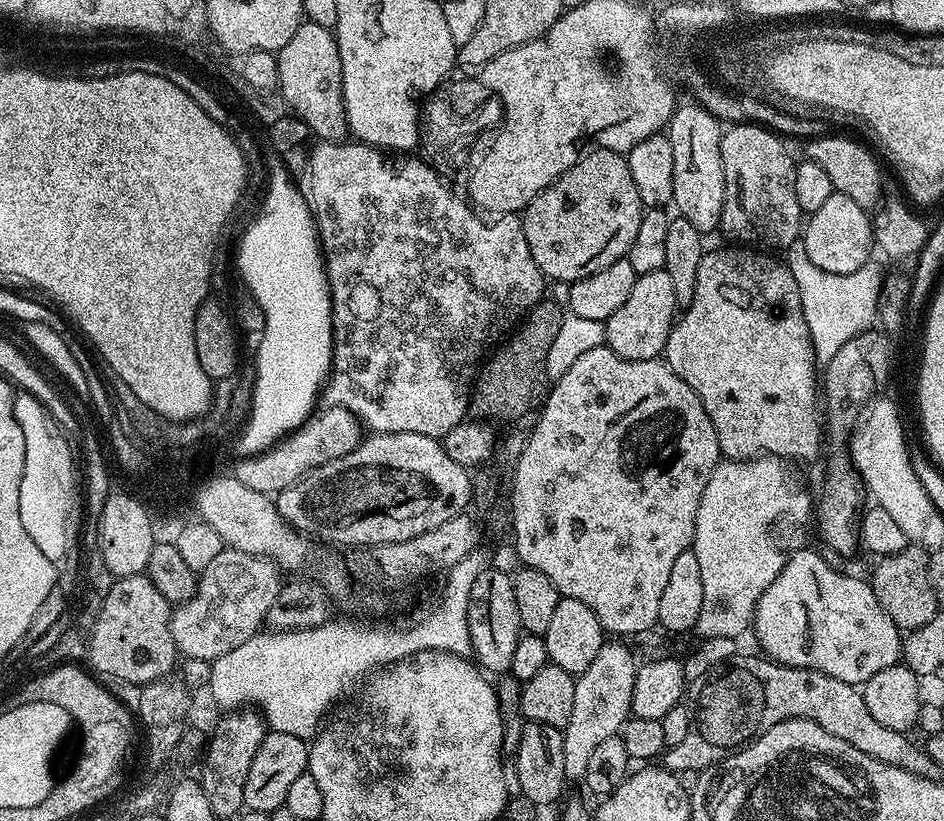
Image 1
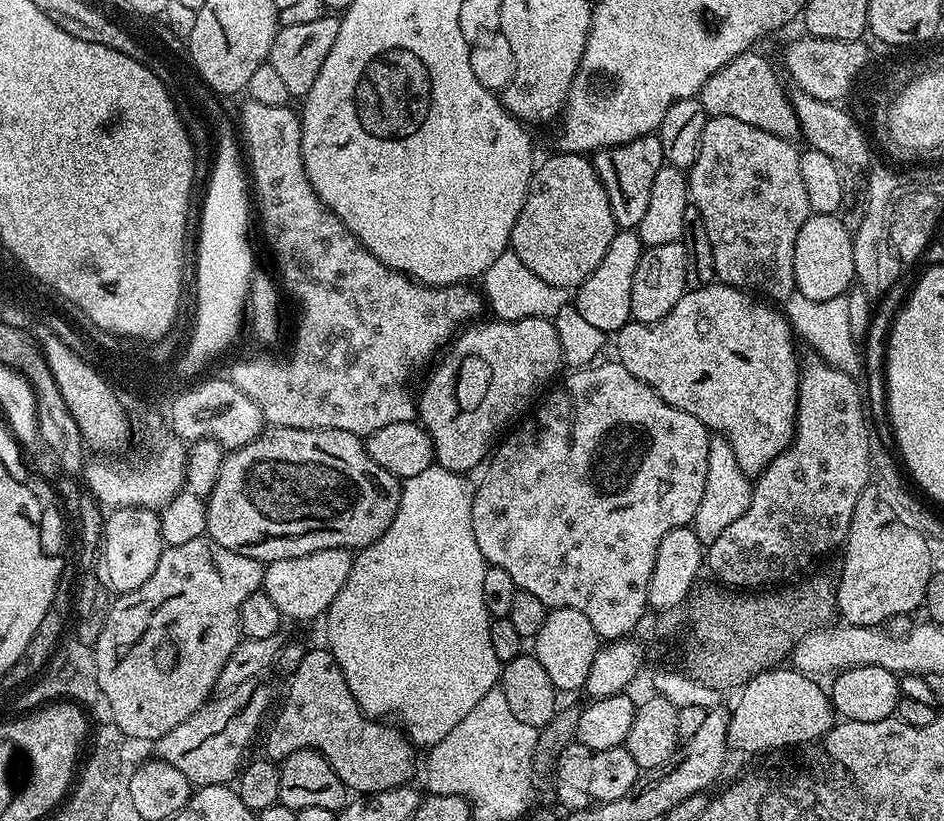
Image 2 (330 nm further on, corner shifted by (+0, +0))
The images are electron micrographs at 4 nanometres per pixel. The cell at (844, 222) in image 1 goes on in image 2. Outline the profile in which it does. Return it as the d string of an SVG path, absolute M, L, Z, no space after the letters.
M809 215L802 230L798 230L798 242L794 242L796 291L814 302L845 295L856 279L852 239L853 233L848 232L839 215Z

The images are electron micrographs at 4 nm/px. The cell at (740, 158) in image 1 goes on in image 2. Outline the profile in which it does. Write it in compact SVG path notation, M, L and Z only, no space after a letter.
M709 116L706 126L702 130L702 138L698 146L698 154L694 158L692 167L687 169L688 198L696 207L698 214L702 214L702 222L706 222L706 235L710 238L710 250L714 254L714 270L716 280L722 284L729 284L732 288L739 288L760 298L767 298L772 302L783 302L796 291L794 278L794 242L798 242L798 230L802 230L812 212L810 198L806 198L806 185L802 183L802 166L800 152L797 145L790 140L783 140L766 130L758 130L758 126L749 126L746 122L738 122L738 118L729 116Z

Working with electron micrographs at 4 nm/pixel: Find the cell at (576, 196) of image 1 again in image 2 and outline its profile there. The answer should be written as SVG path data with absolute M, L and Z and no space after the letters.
M557 151L555 155L535 165L522 214L518 214L518 222L514 222L510 248L526 268L542 278L543 282L575 290L595 270L598 262L602 262L606 246L610 246L618 229L610 210L610 198L606 198L606 190L598 178L595 163L587 155L578 152Z

